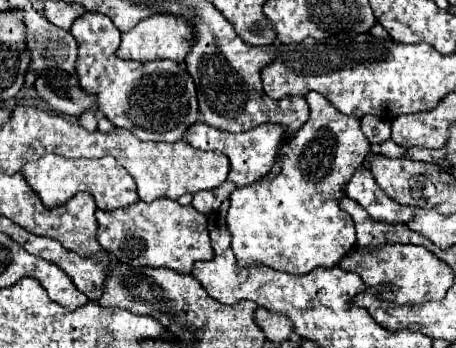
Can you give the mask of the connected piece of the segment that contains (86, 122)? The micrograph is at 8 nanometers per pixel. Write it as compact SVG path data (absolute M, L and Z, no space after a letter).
M89 109L78 118L78 123L90 132L97 130L96 110Z

